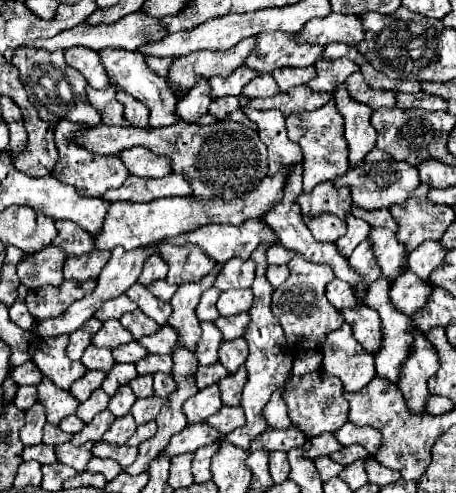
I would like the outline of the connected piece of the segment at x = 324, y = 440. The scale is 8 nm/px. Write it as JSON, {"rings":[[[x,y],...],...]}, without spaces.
{"rings":[[[321,434],[321,436],[315,436],[311,440],[311,448],[303,456],[309,458],[309,460],[315,460],[317,456],[323,456],[323,454],[329,456],[329,454],[341,450],[341,448],[343,448],[343,444],[333,434]]]}

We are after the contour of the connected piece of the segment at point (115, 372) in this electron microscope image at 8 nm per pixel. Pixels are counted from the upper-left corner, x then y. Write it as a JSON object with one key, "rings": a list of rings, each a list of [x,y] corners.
{"rings":[[[115,364],[115,366],[111,368],[111,372],[107,374],[107,378],[103,380],[101,388],[103,388],[109,396],[113,396],[119,386],[129,384],[135,376],[137,376],[135,364]]]}

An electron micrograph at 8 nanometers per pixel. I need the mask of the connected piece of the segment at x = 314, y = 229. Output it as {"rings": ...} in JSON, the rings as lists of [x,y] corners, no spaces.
{"rings":[[[319,214],[313,218],[303,216],[303,218],[315,240],[335,242],[337,238],[341,238],[341,234],[345,234],[345,222],[333,214]]]}

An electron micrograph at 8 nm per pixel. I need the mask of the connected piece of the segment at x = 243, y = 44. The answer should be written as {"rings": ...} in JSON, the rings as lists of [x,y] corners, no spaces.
{"rings":[[[257,36],[245,38],[237,46],[223,50],[223,52],[193,52],[189,56],[181,56],[169,68],[167,84],[177,88],[191,88],[197,78],[211,78],[211,76],[229,76],[237,66],[245,62],[245,58],[255,50]]]}

